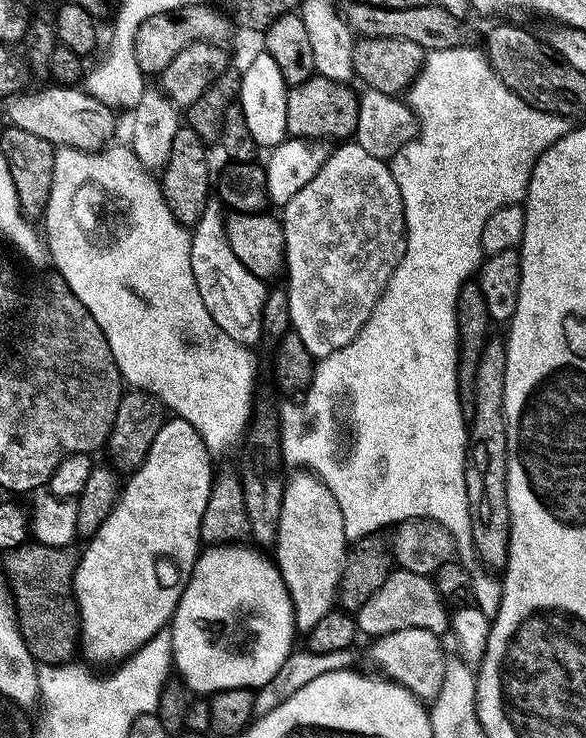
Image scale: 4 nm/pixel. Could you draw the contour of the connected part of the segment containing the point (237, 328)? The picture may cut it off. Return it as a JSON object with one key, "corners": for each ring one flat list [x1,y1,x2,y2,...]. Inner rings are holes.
{"corners":[[209,202,204,207,204,212,191,233,190,266,194,282,198,286,198,294,202,294,202,302,212,316,212,321,226,335,234,338,234,342,256,346,260,344,263,304,267,300,269,289,265,281,250,274,250,270,246,270,246,266,242,266,238,258,234,258,234,250,230,250,226,242,225,219,219,203]]}

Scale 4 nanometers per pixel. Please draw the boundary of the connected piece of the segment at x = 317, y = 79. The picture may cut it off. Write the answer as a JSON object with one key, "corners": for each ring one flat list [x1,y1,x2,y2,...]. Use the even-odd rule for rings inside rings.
{"corners":[[314,74,306,82,291,85,287,89,288,97,286,98,286,126,287,135,296,137,300,140,311,142,344,142,355,133,358,126,359,102,357,93,350,90,347,83,332,81,330,78]]}

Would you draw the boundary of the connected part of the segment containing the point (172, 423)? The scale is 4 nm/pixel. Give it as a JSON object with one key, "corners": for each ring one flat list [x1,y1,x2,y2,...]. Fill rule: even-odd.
{"corners":[[177,416,167,419,158,430,158,434,156,434,156,438,154,438,154,442,152,442,141,465,129,475,127,479,129,481,123,483,113,510,111,510,98,532,87,541,86,546,88,548,83,554,80,554,75,572,75,596,80,616,80,650,82,654,84,652,86,656,84,658,87,661,91,663,110,662,109,664,123,661,140,649,154,634,163,631,169,625,202,548,200,538,201,520,203,514,205,514,206,503,209,501,212,481,216,477,214,471,212,472,211,459,213,460,212,453,202,442,201,435,194,430,194,426],[159,512,166,512,166,524,162,524,162,516]]}

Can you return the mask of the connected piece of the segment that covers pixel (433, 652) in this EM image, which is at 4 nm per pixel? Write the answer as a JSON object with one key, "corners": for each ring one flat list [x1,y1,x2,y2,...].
{"corners":[[394,630,385,636,375,637,369,643,372,645,368,648,368,660,383,679,410,690,410,694,421,702,432,702,438,698,448,662,440,643,441,637,430,630]]}

